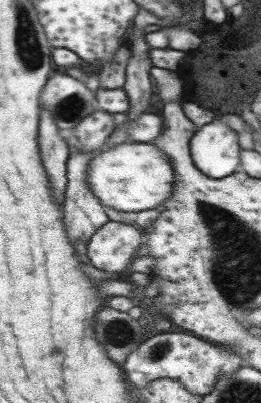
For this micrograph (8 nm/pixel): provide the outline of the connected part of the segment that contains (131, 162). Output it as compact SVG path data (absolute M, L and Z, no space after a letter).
M127 141L120 145L112 145L105 151L99 152L90 166L90 187L94 190L94 195L100 197L100 201L108 207L119 212L141 212L146 209L158 209L158 205L167 202L174 194L175 169L172 168L171 159L154 144L144 142Z

